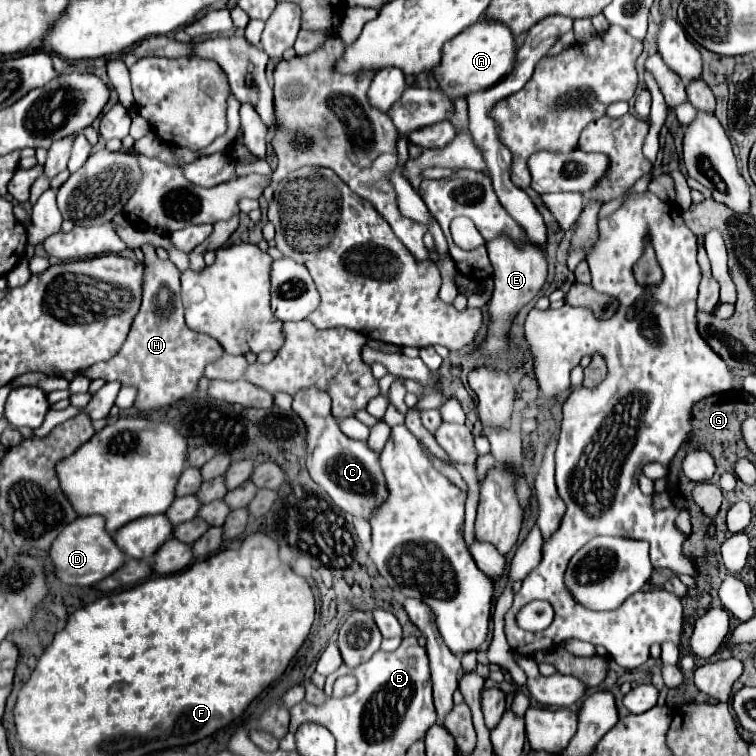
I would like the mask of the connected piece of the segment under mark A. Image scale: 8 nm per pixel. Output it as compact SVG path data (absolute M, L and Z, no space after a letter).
M480 20L474 26L466 28L444 46L440 64L434 70L434 76L440 84L440 90L450 98L466 98L472 92L480 92L492 88L504 76L510 74L514 66L516 42L514 34L498 22Z

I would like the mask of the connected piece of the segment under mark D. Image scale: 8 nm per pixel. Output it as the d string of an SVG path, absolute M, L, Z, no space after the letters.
M80 516L56 540L52 542L50 548L50 560L54 564L56 576L70 586L92 586L106 576L110 576L114 570L118 570L124 562L126 556L120 552L116 542L108 532L104 532L104 518L102 516Z

